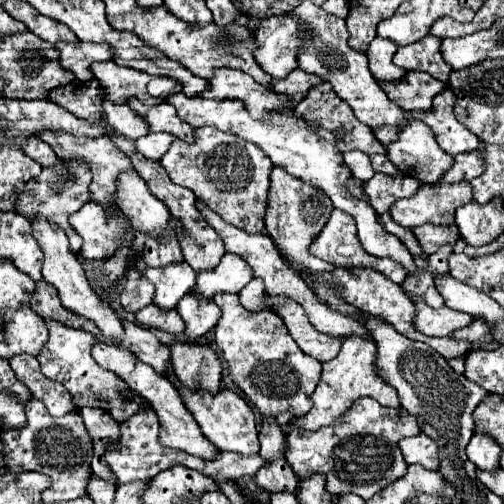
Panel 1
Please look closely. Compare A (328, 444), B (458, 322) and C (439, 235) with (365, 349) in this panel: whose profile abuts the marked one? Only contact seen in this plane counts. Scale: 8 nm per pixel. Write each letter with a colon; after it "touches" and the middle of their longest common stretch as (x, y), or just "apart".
A: touches (345, 414)
B: apart
C: apart

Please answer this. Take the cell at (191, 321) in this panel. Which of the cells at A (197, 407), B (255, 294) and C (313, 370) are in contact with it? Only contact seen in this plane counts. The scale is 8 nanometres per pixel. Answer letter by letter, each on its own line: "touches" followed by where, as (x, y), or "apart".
A: apart
B: apart
C: touches (221, 313)

